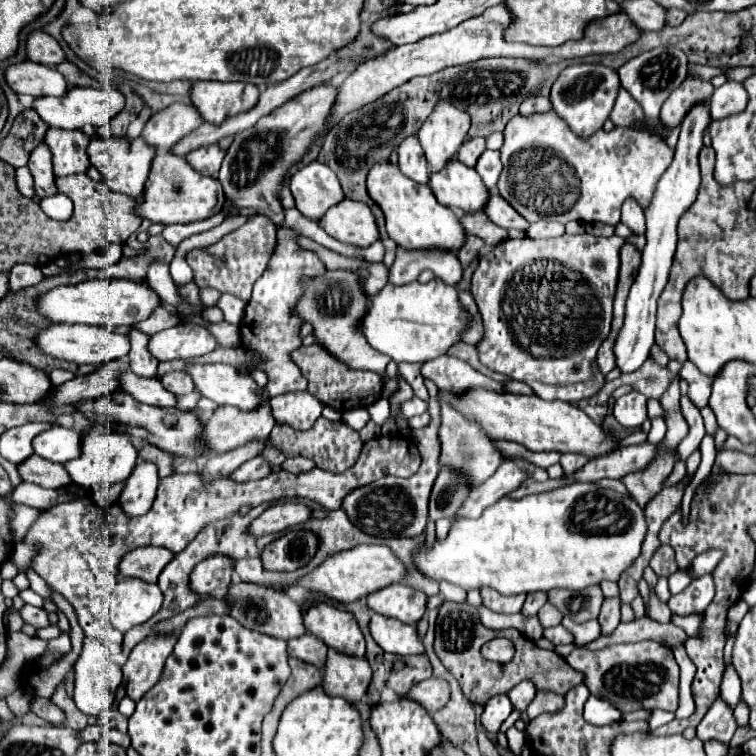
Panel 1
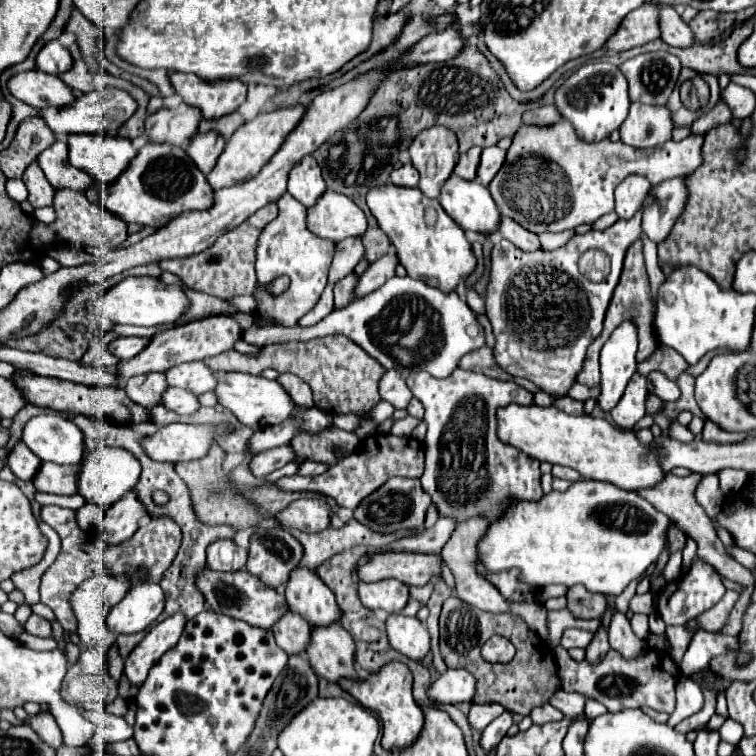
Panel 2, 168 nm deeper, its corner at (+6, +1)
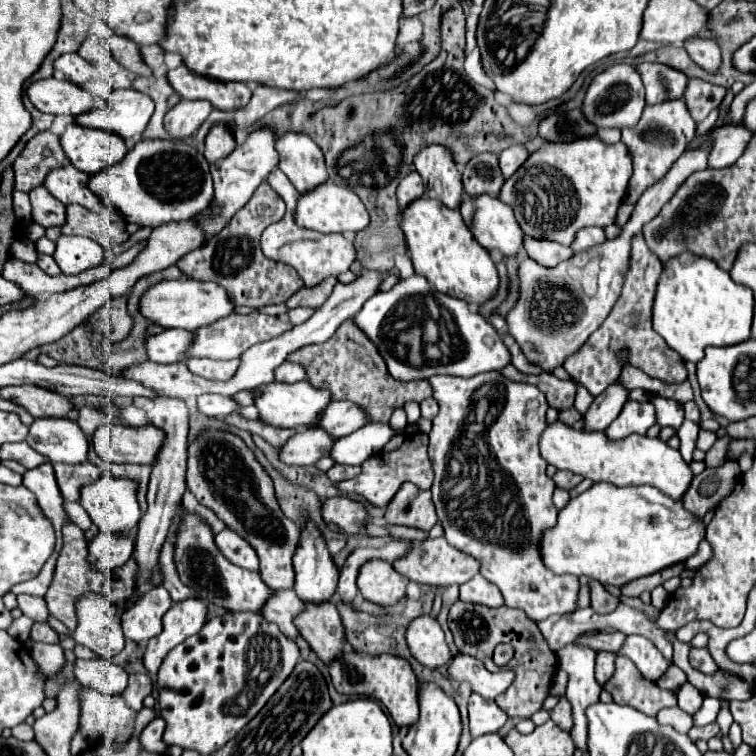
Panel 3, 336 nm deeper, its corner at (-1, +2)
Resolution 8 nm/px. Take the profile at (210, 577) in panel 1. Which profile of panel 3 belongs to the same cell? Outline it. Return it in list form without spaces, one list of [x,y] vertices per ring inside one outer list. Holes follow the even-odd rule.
[[[223,529],[221,533],[215,535],[215,543],[219,547],[219,551],[235,565],[249,569],[249,571],[257,571],[259,569],[259,559],[255,549],[235,531],[231,529]]]

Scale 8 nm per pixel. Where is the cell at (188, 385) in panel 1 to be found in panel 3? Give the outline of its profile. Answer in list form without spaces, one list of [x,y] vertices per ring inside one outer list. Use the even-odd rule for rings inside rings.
[[[189,359],[187,367],[191,373],[205,377],[205,379],[217,379],[217,381],[227,381],[235,375],[239,367],[239,359],[233,361],[215,361],[215,359]]]

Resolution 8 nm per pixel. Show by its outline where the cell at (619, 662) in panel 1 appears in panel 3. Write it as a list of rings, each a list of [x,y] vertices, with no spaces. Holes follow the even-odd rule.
[[[623,655],[615,659],[615,673],[603,687],[613,695],[613,701],[619,705],[629,705],[645,715],[657,715],[663,707],[677,705],[673,691],[659,689],[657,683],[643,679],[635,663]]]

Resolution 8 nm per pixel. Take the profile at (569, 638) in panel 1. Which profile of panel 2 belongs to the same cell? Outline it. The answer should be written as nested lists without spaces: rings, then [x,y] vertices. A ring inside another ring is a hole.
[[[568,628],[564,634],[562,634],[562,640],[560,640],[560,646],[562,648],[586,648],[592,640],[592,632],[586,632],[586,630],[574,630],[574,628]]]

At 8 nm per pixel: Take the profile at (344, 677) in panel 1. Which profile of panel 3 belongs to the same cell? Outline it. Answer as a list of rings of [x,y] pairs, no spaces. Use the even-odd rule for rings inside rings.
[[[331,601],[325,603],[305,603],[301,615],[297,615],[295,625],[311,649],[323,663],[333,661],[343,651],[343,623],[337,607]]]

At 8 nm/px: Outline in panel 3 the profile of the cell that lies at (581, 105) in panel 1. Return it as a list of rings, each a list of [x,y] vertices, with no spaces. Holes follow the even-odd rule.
[[[617,63],[597,75],[585,95],[583,101],[583,113],[589,123],[597,127],[633,127],[641,119],[641,111],[645,107],[645,89],[641,83],[641,75],[637,75],[637,69],[629,63]]]

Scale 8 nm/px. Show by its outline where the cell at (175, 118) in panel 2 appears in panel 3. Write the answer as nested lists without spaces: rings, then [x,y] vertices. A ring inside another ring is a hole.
[[[183,99],[173,109],[167,111],[165,129],[169,131],[171,137],[185,139],[185,137],[193,135],[203,125],[203,121],[209,117],[211,111],[213,111],[211,103]]]

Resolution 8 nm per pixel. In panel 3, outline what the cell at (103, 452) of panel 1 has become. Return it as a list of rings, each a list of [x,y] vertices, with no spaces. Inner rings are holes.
[[[103,475],[103,479],[93,485],[87,485],[81,491],[79,503],[89,513],[91,521],[99,527],[99,531],[117,537],[129,537],[137,529],[141,519],[141,511],[137,505],[137,483],[131,479],[113,479],[111,475]]]

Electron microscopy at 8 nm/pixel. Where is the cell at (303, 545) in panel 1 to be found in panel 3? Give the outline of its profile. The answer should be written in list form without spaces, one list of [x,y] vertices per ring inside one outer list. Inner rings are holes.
[[[203,429],[193,443],[189,443],[187,461],[187,489],[195,499],[209,507],[229,529],[239,533],[257,551],[261,579],[273,589],[293,589],[295,571],[291,565],[297,549],[299,527],[287,519],[275,499],[271,477],[255,459],[253,451],[231,431]]]

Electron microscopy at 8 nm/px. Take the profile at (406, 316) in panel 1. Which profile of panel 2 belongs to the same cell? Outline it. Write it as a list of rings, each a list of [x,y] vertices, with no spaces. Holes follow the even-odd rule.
[[[410,276],[390,278],[382,288],[370,292],[370,296],[362,296],[350,302],[346,308],[334,308],[326,318],[310,328],[294,326],[258,326],[252,322],[252,314],[232,314],[238,320],[244,340],[256,346],[274,344],[274,342],[290,342],[290,340],[312,340],[330,334],[344,334],[360,348],[364,348],[372,358],[376,358],[386,370],[398,370],[406,376],[412,370],[430,372],[436,378],[450,376],[458,366],[458,360],[480,346],[484,346],[484,330],[476,320],[476,314],[470,306],[460,300],[456,292],[442,292],[440,288],[430,288],[426,282],[414,280]],[[404,314],[410,314],[410,324],[406,326]],[[430,322],[430,330],[428,330]]]

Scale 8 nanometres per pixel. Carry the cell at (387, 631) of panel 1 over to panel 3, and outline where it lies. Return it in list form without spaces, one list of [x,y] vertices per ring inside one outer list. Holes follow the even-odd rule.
[[[421,615],[407,629],[407,643],[413,657],[425,667],[443,667],[453,659],[441,625],[431,615]]]

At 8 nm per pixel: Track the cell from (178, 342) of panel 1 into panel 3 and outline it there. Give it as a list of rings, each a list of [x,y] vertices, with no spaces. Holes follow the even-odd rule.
[[[231,313],[225,319],[219,319],[217,323],[209,325],[209,327],[201,327],[195,331],[195,341],[193,347],[189,349],[189,357],[211,357],[211,359],[237,359],[243,355],[245,349],[275,339],[277,335],[283,335],[285,331],[289,331],[289,327],[293,327],[293,323],[289,321],[281,321],[279,317],[271,317],[271,315],[263,315],[263,313],[251,313],[251,315],[239,315],[239,313]]]

